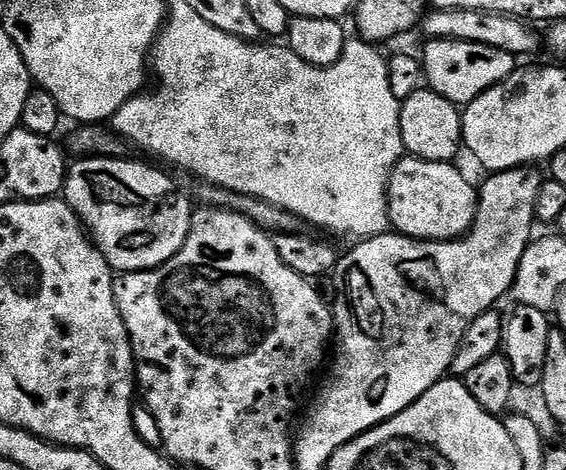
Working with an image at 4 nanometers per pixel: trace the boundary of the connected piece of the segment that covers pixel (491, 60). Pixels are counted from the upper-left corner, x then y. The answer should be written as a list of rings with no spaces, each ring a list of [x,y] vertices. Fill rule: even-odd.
[[[426,41],[424,47],[426,50],[420,53],[420,60],[425,84],[459,107],[471,105],[484,91],[508,79],[516,68],[514,54],[484,43]]]

